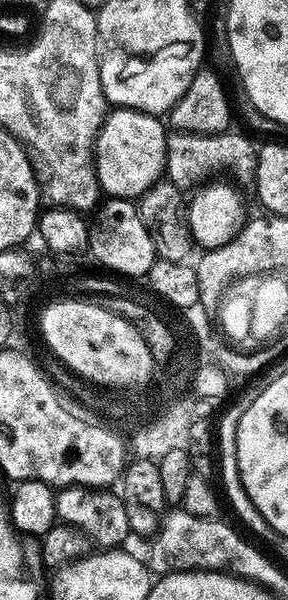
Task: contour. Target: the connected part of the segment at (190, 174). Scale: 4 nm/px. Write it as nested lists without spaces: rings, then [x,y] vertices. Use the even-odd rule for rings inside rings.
[[[225,130],[214,134],[190,134],[189,132],[168,132],[166,138],[166,179],[181,190],[190,190],[201,185],[215,172],[233,172],[242,179],[251,181],[256,174],[257,145],[252,145],[240,132]]]

